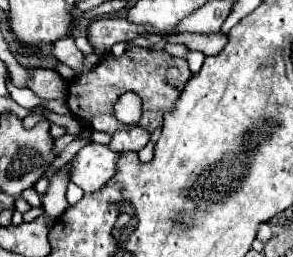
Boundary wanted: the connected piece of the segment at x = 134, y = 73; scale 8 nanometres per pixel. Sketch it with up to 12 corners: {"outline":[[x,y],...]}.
{"outline":[[135,47],[71,79],[67,105],[83,127],[113,135],[123,93],[143,99],[153,133],[191,71],[185,59]]}

